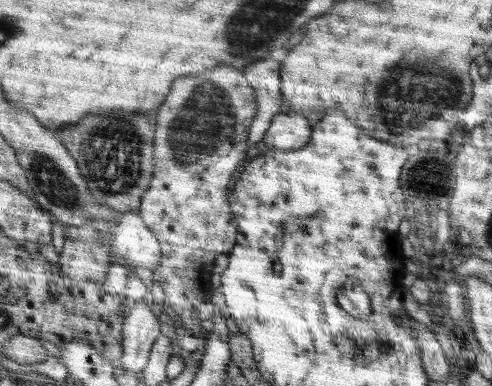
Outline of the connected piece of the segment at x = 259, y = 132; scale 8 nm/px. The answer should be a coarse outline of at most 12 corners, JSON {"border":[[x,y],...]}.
{"border":[[263,58],[244,67],[256,97],[251,143],[266,136],[280,100],[280,62]]}

